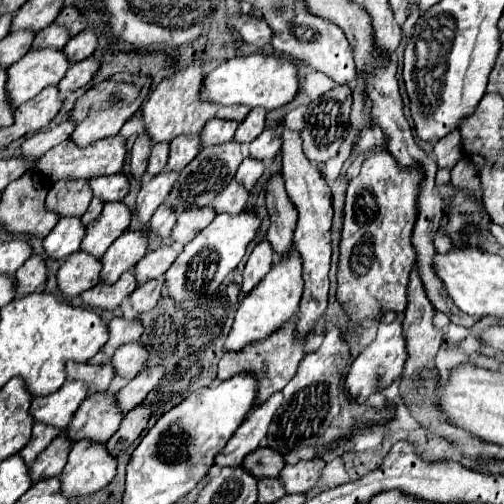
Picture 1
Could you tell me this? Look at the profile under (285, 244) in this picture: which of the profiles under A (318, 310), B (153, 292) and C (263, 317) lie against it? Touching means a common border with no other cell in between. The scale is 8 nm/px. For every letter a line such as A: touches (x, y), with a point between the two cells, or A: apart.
A: touches (293, 206)
B: apart
C: touches (285, 257)

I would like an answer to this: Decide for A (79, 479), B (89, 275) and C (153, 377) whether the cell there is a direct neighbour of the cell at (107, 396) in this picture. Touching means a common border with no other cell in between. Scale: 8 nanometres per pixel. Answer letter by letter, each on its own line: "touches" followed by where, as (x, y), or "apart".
A: touches (91, 440)
B: apart
C: touches (118, 402)

